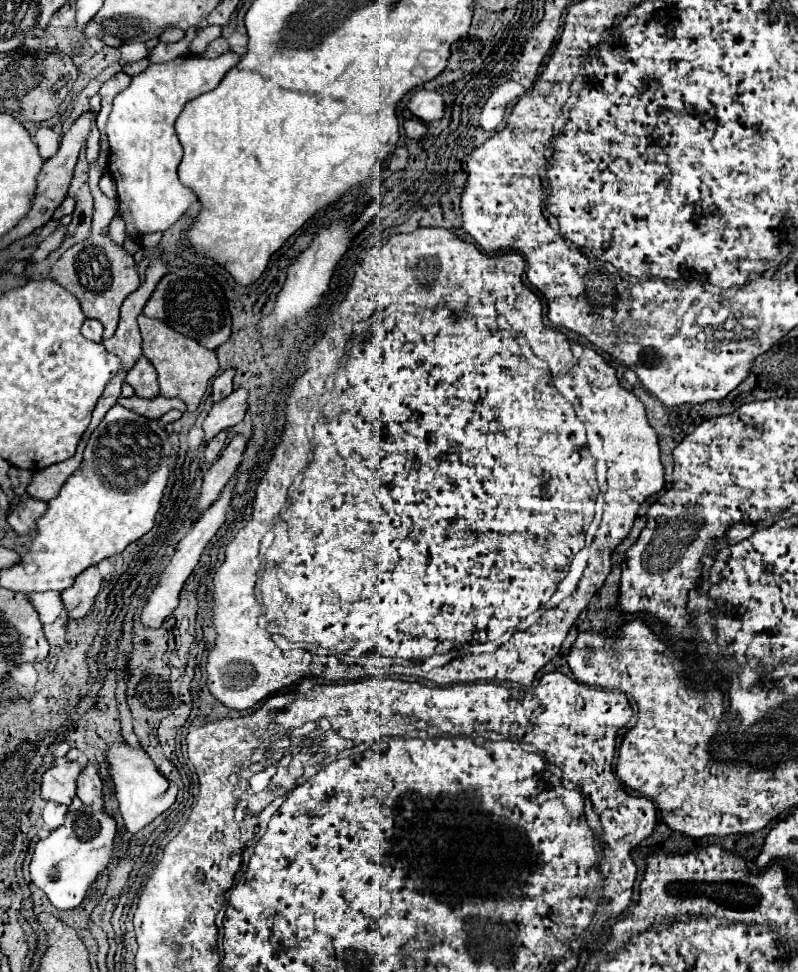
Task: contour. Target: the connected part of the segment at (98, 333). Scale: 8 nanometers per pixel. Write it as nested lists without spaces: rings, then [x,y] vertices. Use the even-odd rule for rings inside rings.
[[[86,320],[84,324],[82,324],[82,334],[84,334],[84,338],[88,338],[88,340],[94,340],[94,342],[102,342],[102,324],[100,322],[96,322],[96,320]]]

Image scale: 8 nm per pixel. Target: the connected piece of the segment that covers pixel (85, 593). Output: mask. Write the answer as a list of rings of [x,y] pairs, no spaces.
[[[90,566],[76,578],[74,586],[70,586],[62,592],[62,602],[64,602],[70,618],[84,618],[92,610],[94,600],[96,600],[98,592],[102,590],[102,582],[104,582],[104,578],[100,576],[98,568]]]

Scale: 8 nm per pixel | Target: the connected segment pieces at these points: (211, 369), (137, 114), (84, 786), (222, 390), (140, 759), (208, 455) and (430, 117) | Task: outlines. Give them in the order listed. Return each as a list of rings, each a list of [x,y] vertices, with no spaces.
[[[144,314],[138,316],[138,326],[142,332],[142,352],[154,364],[154,368],[158,372],[160,396],[180,398],[186,402],[188,410],[196,410],[196,406],[200,404],[200,400],[208,388],[208,380],[214,378],[218,372],[216,352],[200,346],[192,338],[178,334],[176,330],[172,330],[164,322],[148,318]]]
[[[224,52],[218,58],[180,56],[170,62],[148,64],[148,68],[134,76],[130,86],[114,98],[106,124],[110,142],[108,172],[118,184],[116,216],[124,220],[128,238],[168,230],[198,200],[196,192],[184,186],[176,172],[182,160],[182,146],[174,130],[174,120],[190,100],[214,90],[224,74],[238,62],[238,54]]]
[[[90,762],[84,766],[84,772],[80,774],[78,798],[82,800],[84,806],[94,806],[96,802],[102,800],[102,780],[98,776],[96,766]]]
[[[226,370],[224,374],[216,376],[212,382],[212,398],[214,402],[224,400],[228,394],[232,394],[232,378],[234,378],[234,370]]]
[[[112,744],[108,752],[108,762],[110,762],[110,774],[114,780],[116,788],[116,798],[120,802],[120,814],[124,818],[126,830],[136,834],[142,830],[146,824],[150,824],[156,816],[160,816],[164,810],[168,810],[174,800],[176,800],[176,784],[166,780],[154,762],[148,758],[148,754],[140,748],[130,748],[128,744]]]
[[[224,430],[224,432],[220,432],[218,436],[214,436],[214,438],[212,438],[212,440],[206,444],[204,458],[206,458],[208,462],[214,462],[214,460],[220,456],[220,452],[222,452],[224,442],[226,442],[226,430]]]
[[[418,90],[412,94],[412,98],[408,102],[408,110],[424,122],[434,122],[434,120],[440,120],[444,116],[446,104],[438,92]]]

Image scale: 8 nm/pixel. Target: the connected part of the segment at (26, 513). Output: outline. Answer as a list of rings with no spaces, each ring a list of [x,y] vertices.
[[[24,496],[22,502],[14,510],[8,512],[8,524],[14,528],[16,534],[26,536],[36,530],[36,520],[40,516],[44,516],[46,510],[48,510],[46,502],[32,500],[30,496]]]

